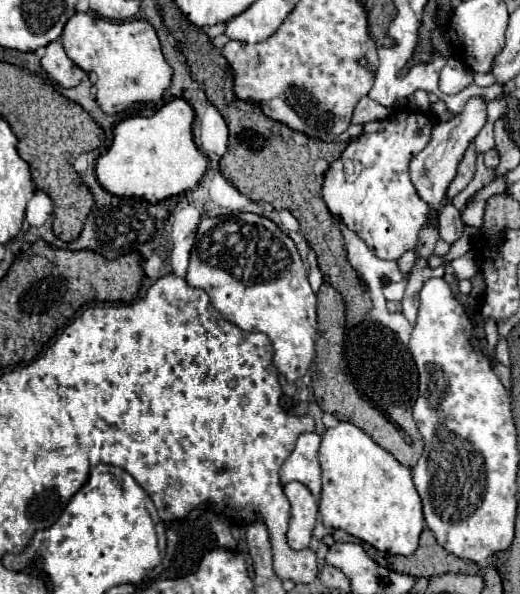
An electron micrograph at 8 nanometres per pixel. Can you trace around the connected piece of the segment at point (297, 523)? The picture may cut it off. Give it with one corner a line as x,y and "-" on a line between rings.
299,481
283,485
283,493
291,503
287,543
291,545
291,549
305,549
311,541
311,531
315,527
317,501
313,499
311,491

